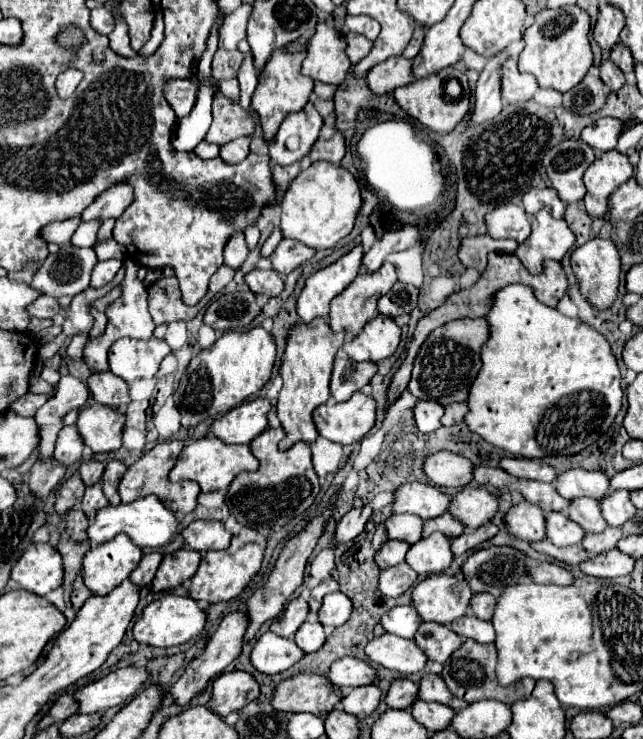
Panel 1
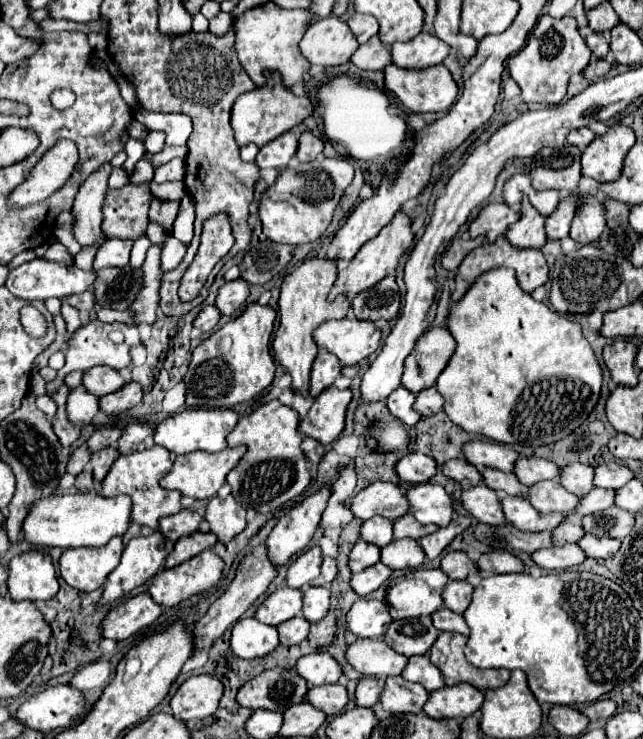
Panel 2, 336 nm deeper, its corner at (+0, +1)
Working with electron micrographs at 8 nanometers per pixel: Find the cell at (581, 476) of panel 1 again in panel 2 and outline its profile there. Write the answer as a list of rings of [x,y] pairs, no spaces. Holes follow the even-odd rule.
[[[520,457],[514,463],[514,475],[520,483],[532,485],[544,479],[558,479],[558,467],[540,457]]]

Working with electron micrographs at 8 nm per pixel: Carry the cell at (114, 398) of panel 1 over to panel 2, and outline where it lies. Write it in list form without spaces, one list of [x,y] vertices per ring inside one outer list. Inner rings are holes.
[[[98,365],[98,367],[92,367],[92,369],[86,369],[84,375],[82,375],[82,385],[98,395],[98,397],[104,397],[108,393],[114,393],[116,389],[120,389],[124,385],[124,379],[120,377],[120,373],[116,369],[110,369],[110,367],[104,367],[104,365]]]

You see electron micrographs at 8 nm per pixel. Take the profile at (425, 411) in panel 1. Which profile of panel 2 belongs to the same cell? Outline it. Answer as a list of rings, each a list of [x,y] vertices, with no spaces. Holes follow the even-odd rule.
[[[398,387],[398,389],[394,389],[394,391],[388,395],[386,403],[388,403],[390,413],[392,413],[394,417],[398,417],[402,423],[406,423],[406,425],[416,425],[422,415],[412,409],[414,399],[416,399],[416,395],[414,395],[412,391],[408,391],[408,389],[404,389],[404,387]]]

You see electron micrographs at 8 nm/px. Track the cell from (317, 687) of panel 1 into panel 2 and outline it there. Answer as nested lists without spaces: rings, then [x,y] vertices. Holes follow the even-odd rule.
[[[274,667],[262,671],[254,679],[246,681],[236,695],[236,701],[246,709],[270,709],[284,711],[290,705],[304,701],[306,683],[294,669]]]

